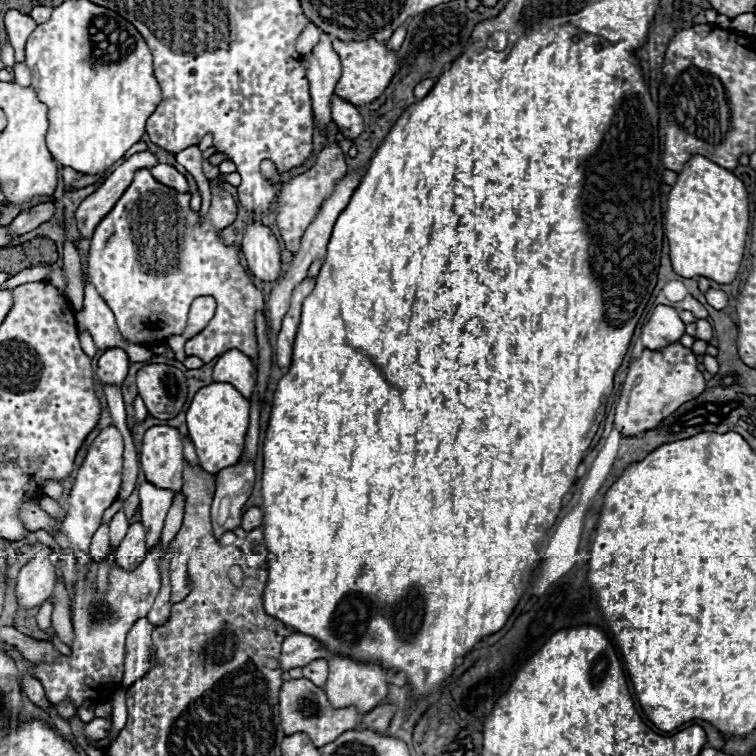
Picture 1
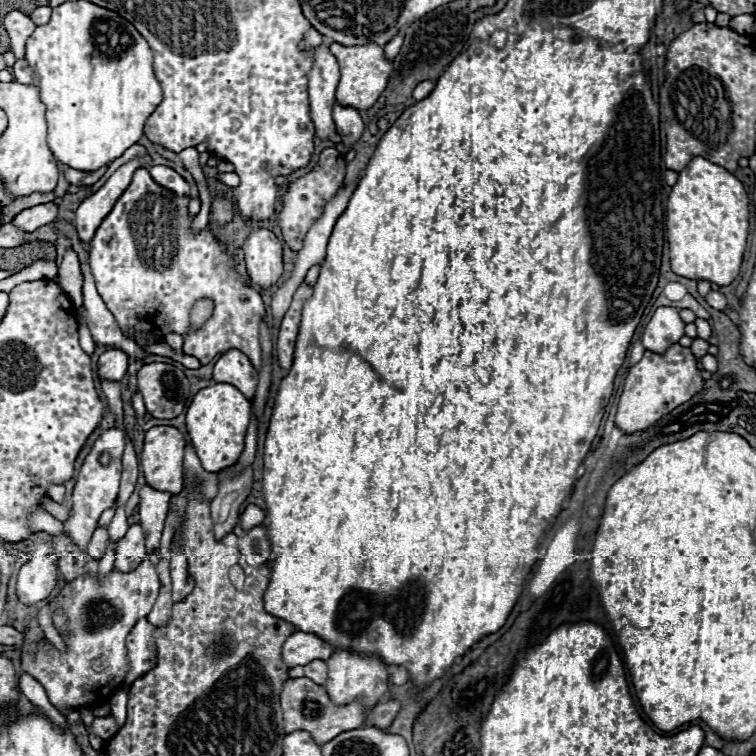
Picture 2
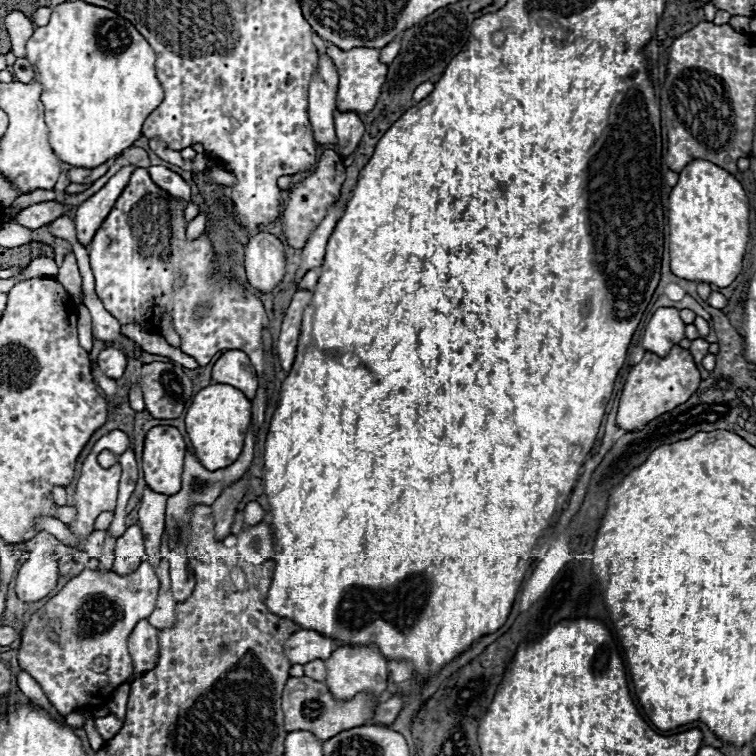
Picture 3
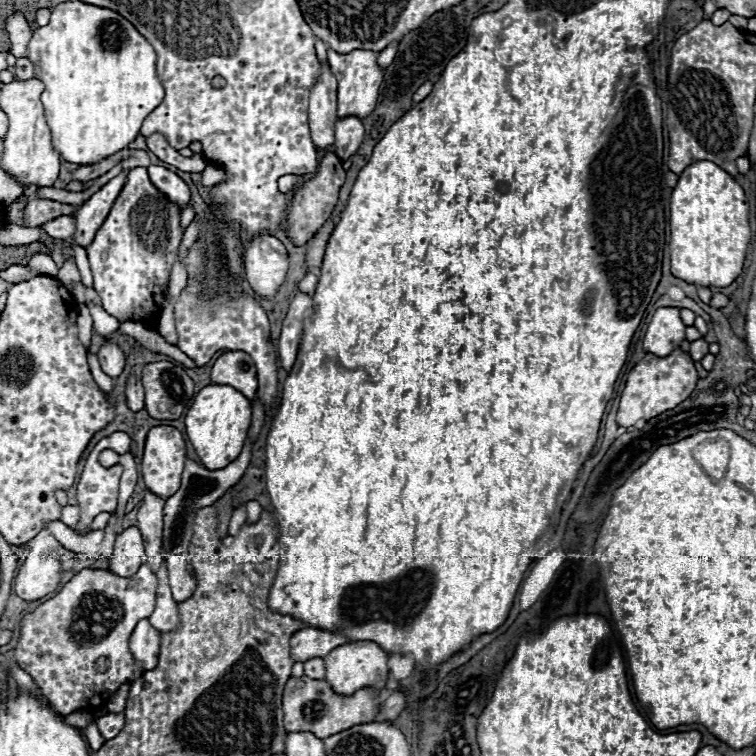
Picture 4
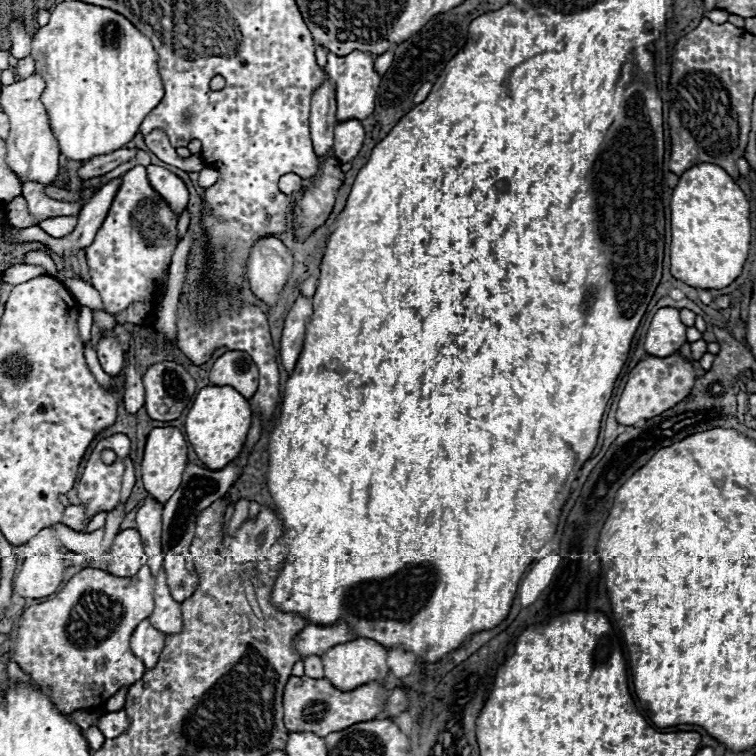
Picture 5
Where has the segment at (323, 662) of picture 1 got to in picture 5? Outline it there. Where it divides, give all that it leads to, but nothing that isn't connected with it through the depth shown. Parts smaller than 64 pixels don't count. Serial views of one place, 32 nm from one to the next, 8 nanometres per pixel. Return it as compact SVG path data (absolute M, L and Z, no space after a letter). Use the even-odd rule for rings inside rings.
M308 656L304 660L304 672L306 676L310 678L324 678L324 666L322 666L322 660L318 656Z

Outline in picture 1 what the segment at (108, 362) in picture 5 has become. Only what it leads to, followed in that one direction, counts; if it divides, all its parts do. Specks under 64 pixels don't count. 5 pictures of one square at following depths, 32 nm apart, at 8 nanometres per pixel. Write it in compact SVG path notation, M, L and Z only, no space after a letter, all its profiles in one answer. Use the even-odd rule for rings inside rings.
M108 348L100 358L98 358L98 368L96 368L96 380L100 386L122 386L126 372L128 372L128 354L122 348Z

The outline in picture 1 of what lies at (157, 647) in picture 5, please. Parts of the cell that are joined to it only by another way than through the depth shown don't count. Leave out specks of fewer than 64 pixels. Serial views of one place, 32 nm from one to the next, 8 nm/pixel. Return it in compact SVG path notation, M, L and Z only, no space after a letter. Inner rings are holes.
M140 618L126 638L126 654L124 654L124 676L118 690L126 690L130 684L140 680L152 668L152 634L154 626Z

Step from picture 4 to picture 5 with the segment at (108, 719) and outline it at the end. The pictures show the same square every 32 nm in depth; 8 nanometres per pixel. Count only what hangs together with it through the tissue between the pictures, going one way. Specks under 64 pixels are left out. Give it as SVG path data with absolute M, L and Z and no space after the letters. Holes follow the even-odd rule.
M124 710L112 712L112 714L108 712L106 716L102 716L98 720L98 728L104 734L104 738L116 738L128 728L128 716L126 716Z

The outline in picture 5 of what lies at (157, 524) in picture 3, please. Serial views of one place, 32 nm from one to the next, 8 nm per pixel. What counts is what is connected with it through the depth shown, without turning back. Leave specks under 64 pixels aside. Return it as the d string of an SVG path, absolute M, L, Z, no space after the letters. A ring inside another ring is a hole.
M146 496L144 504L136 514L136 528L142 536L146 564L150 566L152 574L162 568L162 550L160 550L160 534L162 534L162 502L152 496Z

